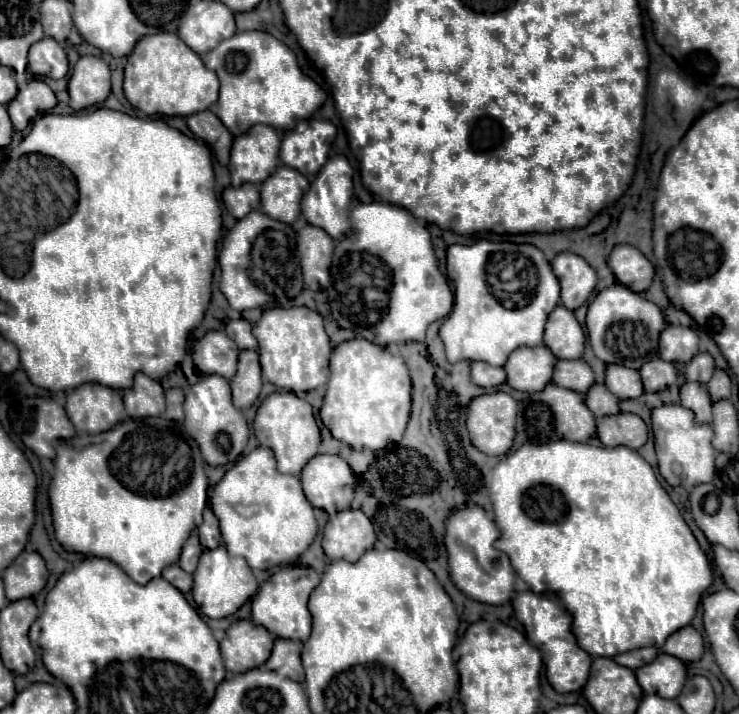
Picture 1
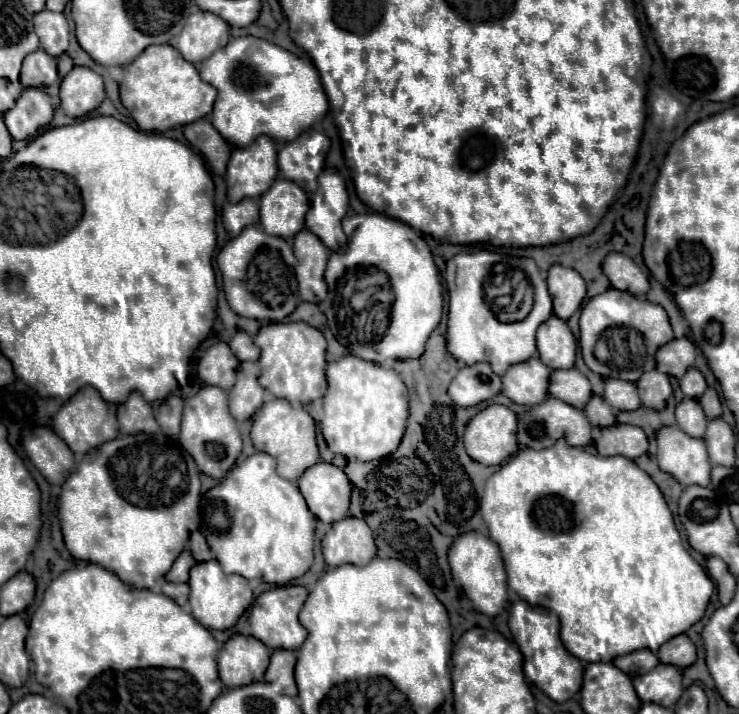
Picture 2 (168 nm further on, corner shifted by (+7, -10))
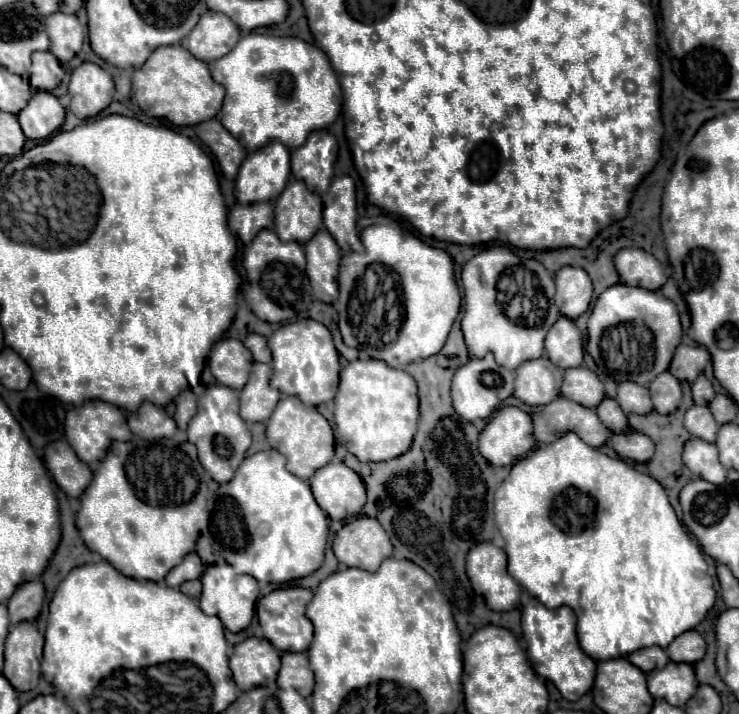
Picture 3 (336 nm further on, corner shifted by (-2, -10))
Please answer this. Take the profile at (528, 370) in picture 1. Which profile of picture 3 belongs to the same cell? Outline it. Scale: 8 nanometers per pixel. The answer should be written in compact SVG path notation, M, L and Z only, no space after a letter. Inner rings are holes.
M546 357L522 363L516 369L514 395L526 405L548 405L560 395L562 375L564 371Z

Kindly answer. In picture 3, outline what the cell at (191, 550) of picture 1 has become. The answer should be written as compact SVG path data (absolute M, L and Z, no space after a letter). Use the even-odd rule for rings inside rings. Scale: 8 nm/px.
M192 551L184 557L184 561L180 565L176 565L168 575L166 575L166 585L168 587L180 587L184 581L190 579L198 579L204 571L204 565L200 561L200 557Z

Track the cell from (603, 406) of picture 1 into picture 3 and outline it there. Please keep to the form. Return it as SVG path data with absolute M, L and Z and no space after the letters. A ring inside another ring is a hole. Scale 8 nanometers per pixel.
M604 399L600 403L600 407L596 407L598 415L600 415L600 421L612 431L612 433L622 433L628 429L628 423L626 423L626 415L624 411L620 409L620 405L614 401L614 399Z

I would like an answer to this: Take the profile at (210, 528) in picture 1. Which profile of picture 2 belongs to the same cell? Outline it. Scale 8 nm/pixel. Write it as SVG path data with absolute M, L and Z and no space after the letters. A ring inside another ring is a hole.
M193 533L193 535L191 535L191 541L189 541L189 551L191 551L191 555L193 555L197 561L209 561L209 559L213 557L201 533Z

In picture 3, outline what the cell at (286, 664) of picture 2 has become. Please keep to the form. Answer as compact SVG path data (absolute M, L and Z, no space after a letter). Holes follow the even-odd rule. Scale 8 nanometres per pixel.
M282 653L282 669L278 673L278 687L296 689L304 697L312 695L314 675L308 665L306 653Z

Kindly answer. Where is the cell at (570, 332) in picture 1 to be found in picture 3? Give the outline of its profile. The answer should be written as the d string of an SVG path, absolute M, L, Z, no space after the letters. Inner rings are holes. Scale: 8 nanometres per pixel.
M560 315L560 319L546 335L546 351L548 359L552 359L552 363L556 363L556 367L560 369L582 365L582 333L576 329L572 319Z

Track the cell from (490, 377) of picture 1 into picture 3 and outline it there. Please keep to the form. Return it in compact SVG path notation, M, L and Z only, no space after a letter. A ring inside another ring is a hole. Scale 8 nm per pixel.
M488 353L484 359L470 359L466 365L462 365L456 373L454 373L454 379L452 379L452 403L454 403L454 409L456 413L462 417L462 419L468 419L468 421L476 421L476 419L488 419L492 415L492 411L506 399L510 397L514 391L514 373L496 365L494 361L494 355ZM482 373L494 373L494 379L496 379L496 385L494 387L486 387L482 385L480 377Z

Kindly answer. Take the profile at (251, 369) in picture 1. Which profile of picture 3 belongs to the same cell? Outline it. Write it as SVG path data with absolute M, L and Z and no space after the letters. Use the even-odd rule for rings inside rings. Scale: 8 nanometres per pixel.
M254 363L250 371L250 379L240 391L240 417L248 423L268 421L278 399L280 391L270 387L272 367L264 363Z

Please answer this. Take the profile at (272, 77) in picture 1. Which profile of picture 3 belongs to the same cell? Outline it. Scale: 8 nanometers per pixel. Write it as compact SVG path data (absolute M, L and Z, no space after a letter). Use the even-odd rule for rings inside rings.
M250 33L228 55L212 61L210 71L226 89L220 123L246 151L256 151L272 139L296 149L308 133L330 125L342 107L342 91L326 53L296 37Z

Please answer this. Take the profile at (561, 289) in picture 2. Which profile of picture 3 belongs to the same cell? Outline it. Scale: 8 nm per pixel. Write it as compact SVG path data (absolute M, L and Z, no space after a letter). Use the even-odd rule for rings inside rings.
M562 267L556 277L556 305L568 319L578 319L592 299L592 281L580 267Z

